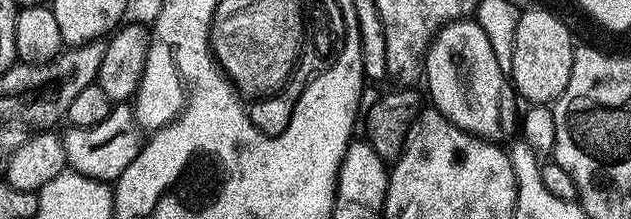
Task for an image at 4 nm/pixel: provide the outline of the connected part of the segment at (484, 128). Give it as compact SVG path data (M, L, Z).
M462 18L437 29L423 61L423 80L424 76L429 83L432 107L464 132L497 142L502 139L505 128L512 122L514 125L514 97L505 93L507 74L499 66L495 50L491 50L491 42L476 19Z

